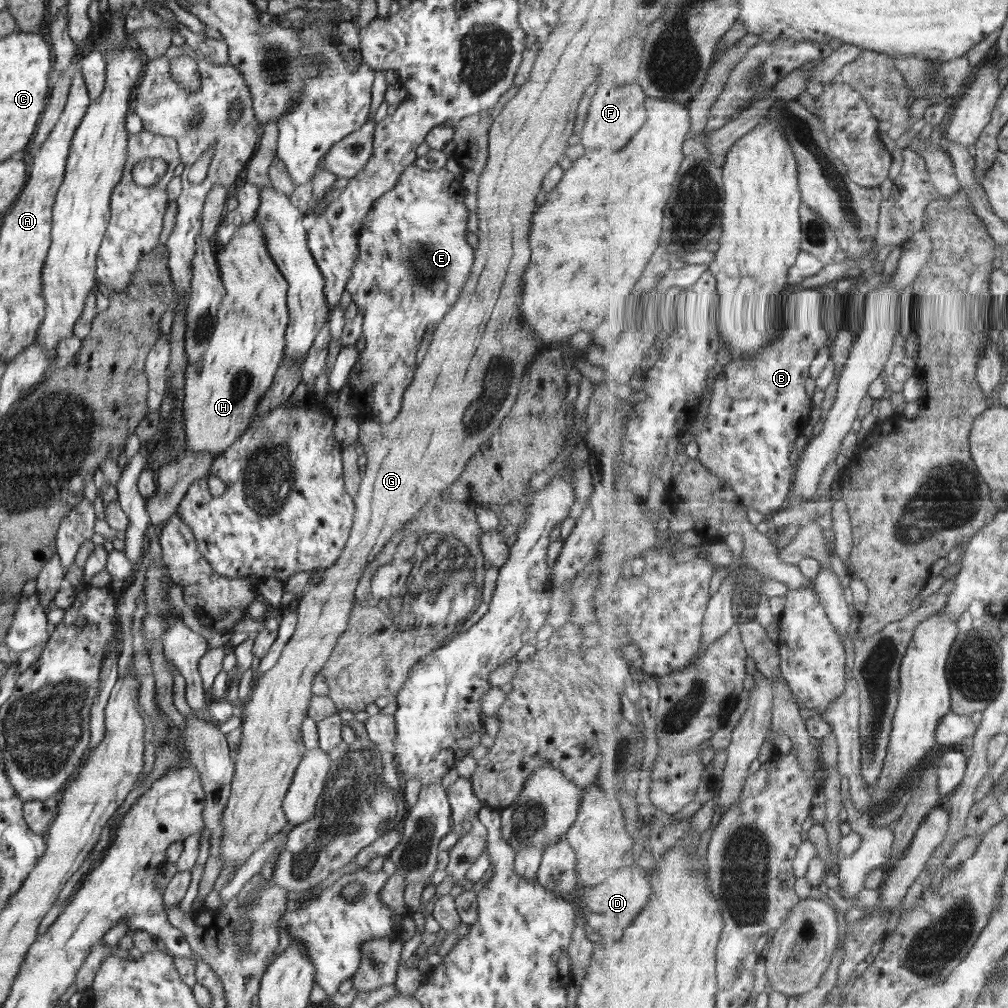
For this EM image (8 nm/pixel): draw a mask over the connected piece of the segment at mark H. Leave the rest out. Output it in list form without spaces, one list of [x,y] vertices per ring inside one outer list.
[[[254,218],[248,224],[240,226],[224,248],[215,250],[226,295],[220,302],[211,340],[200,361],[202,364],[200,375],[196,371],[196,365],[187,362],[184,375],[183,412],[186,452],[205,453],[213,455],[214,459],[222,457],[252,425],[250,420],[254,416],[254,410],[258,408],[258,402],[262,402],[262,396],[270,389],[274,376],[283,363],[287,344],[285,333],[289,326],[287,308],[289,284],[268,253],[260,222]]]

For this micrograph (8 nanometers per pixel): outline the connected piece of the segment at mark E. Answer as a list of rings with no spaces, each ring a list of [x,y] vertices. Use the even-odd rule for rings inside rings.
[[[412,161],[402,171],[396,185],[378,197],[362,219],[358,233],[358,255],[354,259],[345,290],[350,292],[351,300],[362,311],[366,350],[363,352],[362,364],[351,371],[345,386],[351,386],[353,402],[360,409],[370,412],[375,422],[380,424],[388,424],[398,416],[404,391],[408,389],[417,370],[416,354],[426,329],[432,323],[439,325],[456,303],[470,276],[474,249],[466,241],[466,224],[470,212],[464,204],[465,194],[461,176],[452,173],[452,166],[439,171],[427,171]]]

